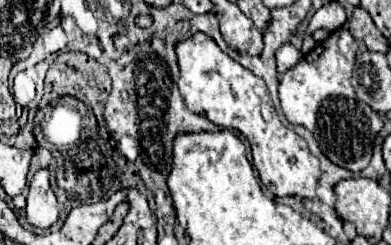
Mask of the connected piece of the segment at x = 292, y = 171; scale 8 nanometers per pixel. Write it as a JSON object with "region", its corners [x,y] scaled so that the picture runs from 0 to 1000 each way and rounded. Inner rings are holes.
{"region":[[[519,135],[463,167],[453,184],[453,241],[463,282],[458,371],[473,437],[488,461],[529,478],[560,518],[611,535],[632,559],[645,616],[645,673],[657,690],[673,755],[698,796],[806,804],[806,763],[821,722],[816,649],[795,633],[780,567],[719,510],[678,331],[575,224],[555,176]]]}

